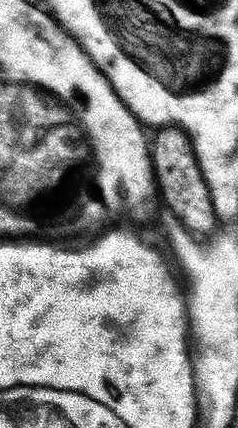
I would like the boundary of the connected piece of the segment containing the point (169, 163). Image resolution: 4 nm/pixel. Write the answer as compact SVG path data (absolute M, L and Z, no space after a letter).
M173 125L162 128L158 133L160 134L157 139L154 138L151 152L154 176L158 180L162 198L165 197L166 208L177 215L188 231L204 237L203 235L213 232L216 225L219 225L219 218L214 211L209 184L202 175L192 138L184 130Z

